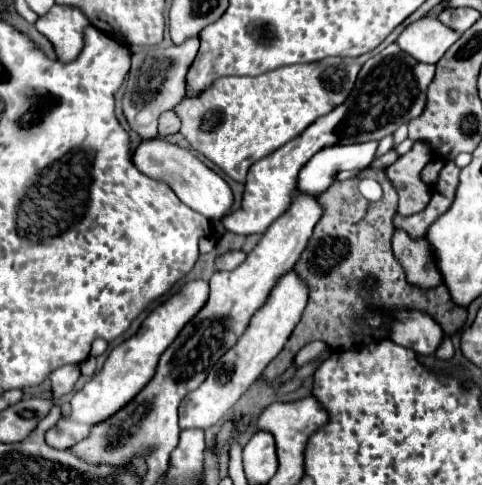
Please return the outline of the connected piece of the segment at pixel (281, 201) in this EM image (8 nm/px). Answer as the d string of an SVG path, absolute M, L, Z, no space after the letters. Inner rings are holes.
M390 44L380 54L372 56L360 70L356 86L348 102L340 104L330 114L318 118L304 134L286 142L280 150L274 150L268 158L254 162L248 170L248 180L242 196L242 206L222 220L224 228L236 234L264 234L266 228L282 216L294 196L296 178L300 168L322 148L340 144L356 144L368 140L380 140L390 136L398 126L412 118L418 118L426 106L426 88L434 78L434 64L422 64L402 52L396 44Z

